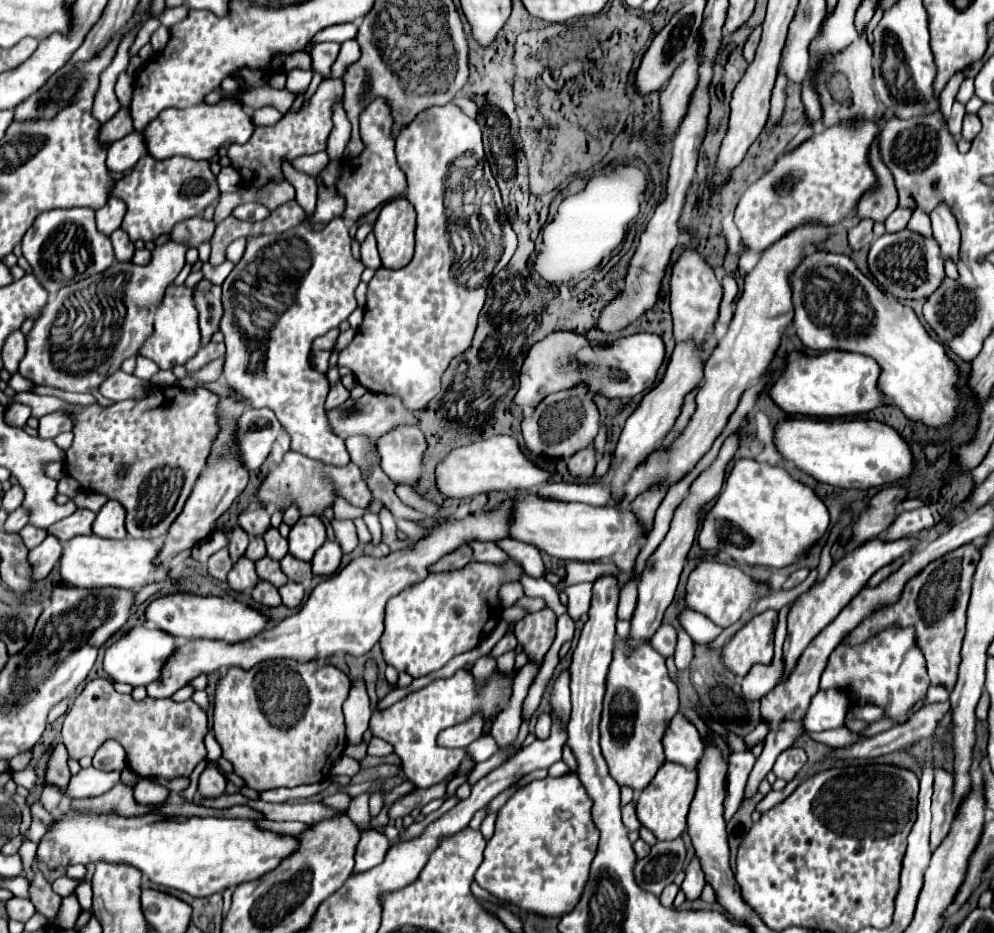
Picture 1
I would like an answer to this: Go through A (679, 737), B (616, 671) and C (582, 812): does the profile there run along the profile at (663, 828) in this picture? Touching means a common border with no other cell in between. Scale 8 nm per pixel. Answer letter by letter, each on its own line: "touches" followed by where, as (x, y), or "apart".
A: touches (681, 765)
B: touches (653, 778)
C: apart

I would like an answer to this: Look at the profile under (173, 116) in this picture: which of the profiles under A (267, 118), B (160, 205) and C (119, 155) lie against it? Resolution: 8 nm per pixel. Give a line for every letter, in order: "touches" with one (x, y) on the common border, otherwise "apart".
A: touches (252, 119)
B: touches (178, 156)
C: touches (145, 142)

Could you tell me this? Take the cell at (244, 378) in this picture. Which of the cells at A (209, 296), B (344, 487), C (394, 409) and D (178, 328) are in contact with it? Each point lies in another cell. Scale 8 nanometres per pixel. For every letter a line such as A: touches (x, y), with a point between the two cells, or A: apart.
A: touches (222, 307)
B: touches (319, 460)
C: touches (332, 427)
D: apart

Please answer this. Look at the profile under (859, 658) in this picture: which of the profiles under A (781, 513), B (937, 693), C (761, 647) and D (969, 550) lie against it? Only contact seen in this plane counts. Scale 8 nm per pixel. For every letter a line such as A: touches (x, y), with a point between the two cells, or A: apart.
A: apart
B: touches (920, 699)
C: apart
D: touches (914, 644)

